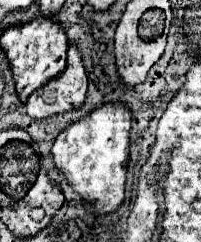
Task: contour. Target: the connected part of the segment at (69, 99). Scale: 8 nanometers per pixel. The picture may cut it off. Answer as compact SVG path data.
M70 46L66 70L58 78L50 80L50 84L38 88L38 92L34 92L28 98L26 114L32 120L44 120L80 108L86 98L86 86L88 86L88 78L84 72L80 52L78 48Z

